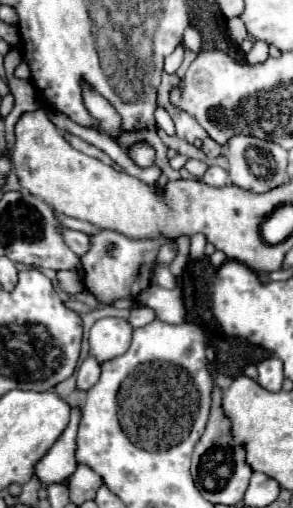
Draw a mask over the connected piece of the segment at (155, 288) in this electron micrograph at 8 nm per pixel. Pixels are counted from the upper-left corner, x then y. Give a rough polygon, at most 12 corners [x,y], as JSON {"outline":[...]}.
{"outline":[[149,285],[137,305],[149,305],[165,323],[183,321],[179,289]]}

